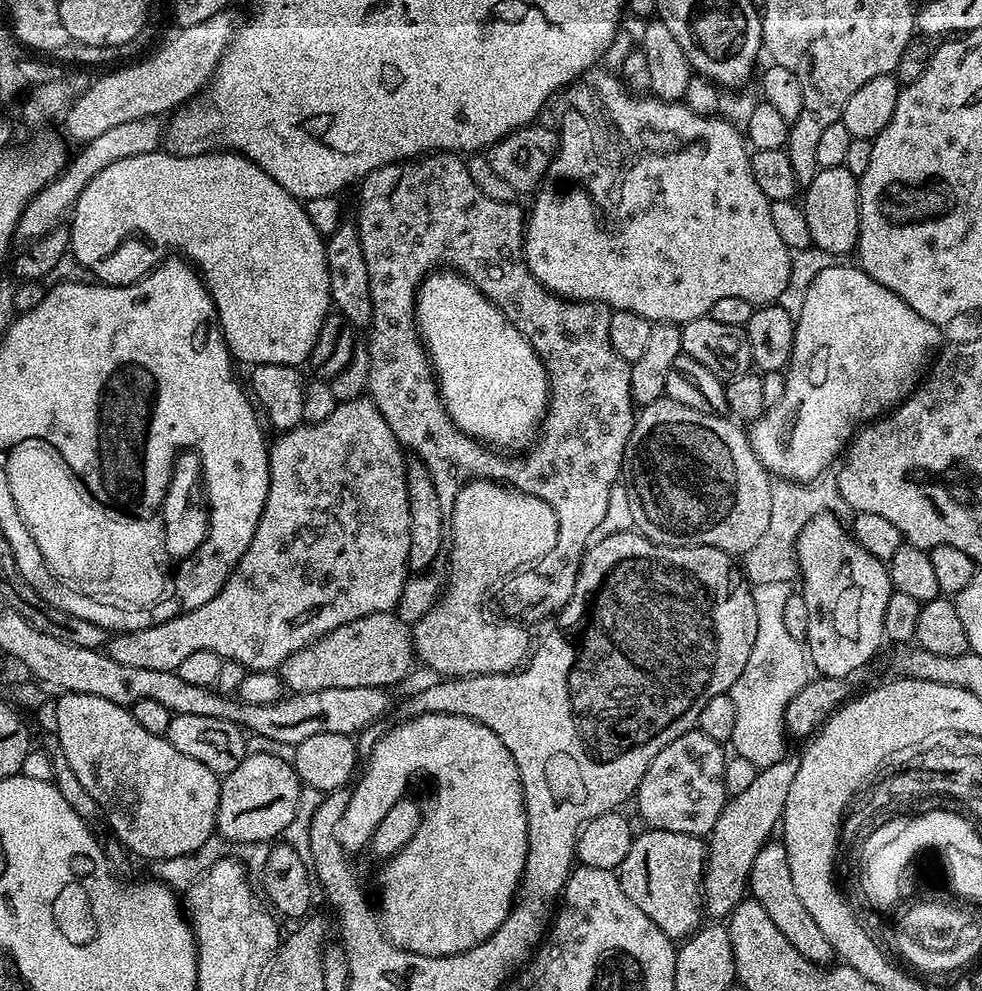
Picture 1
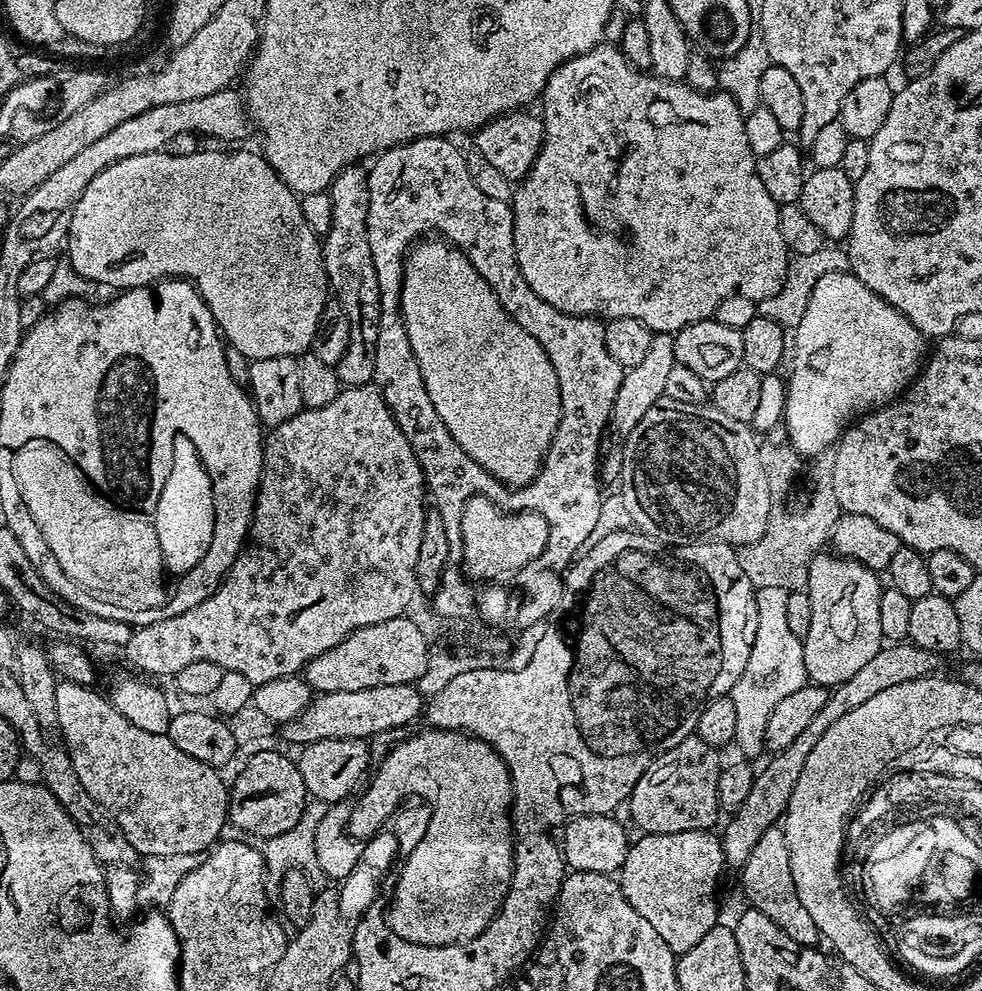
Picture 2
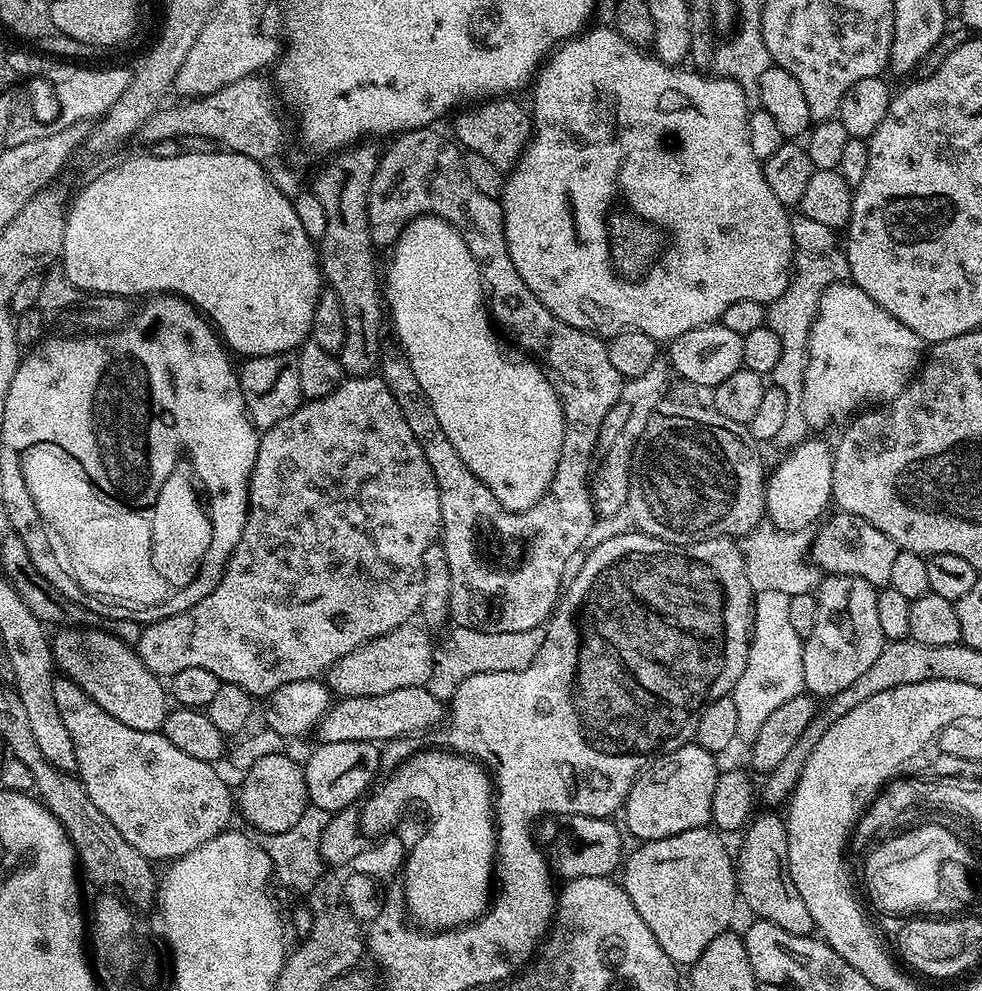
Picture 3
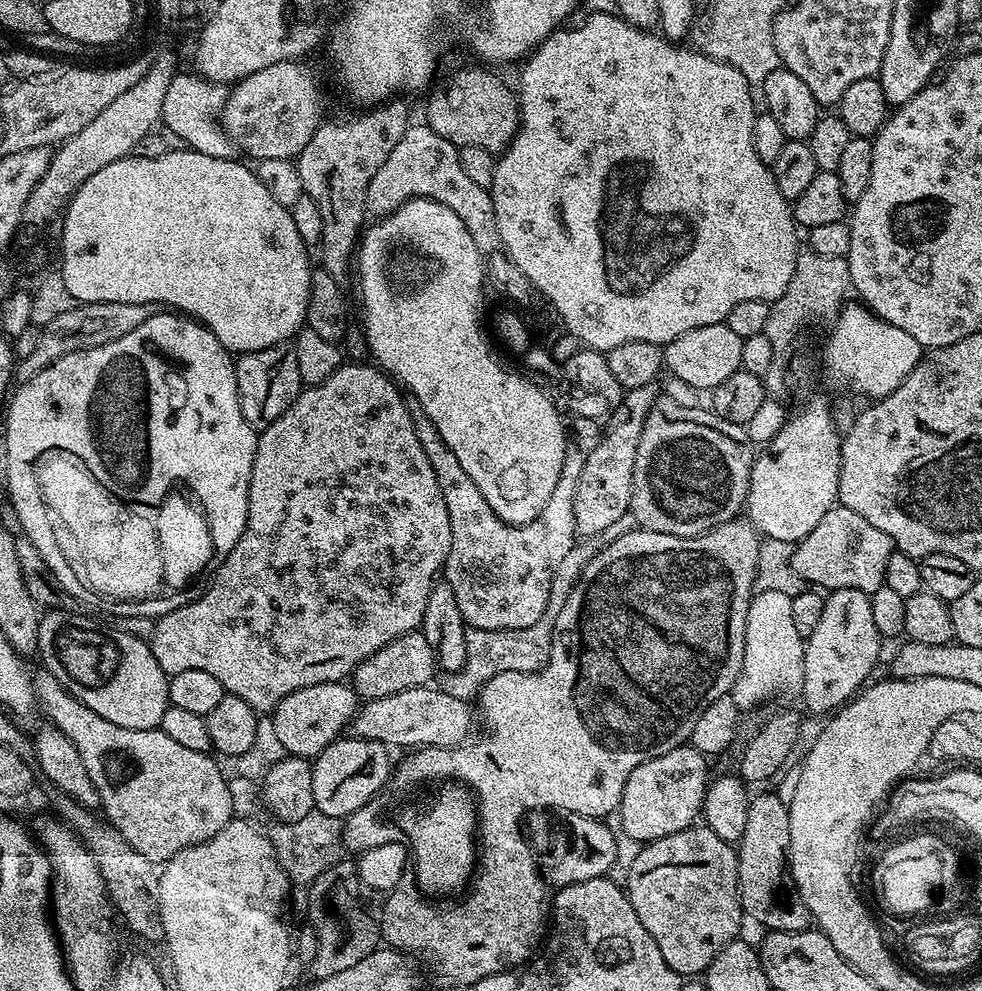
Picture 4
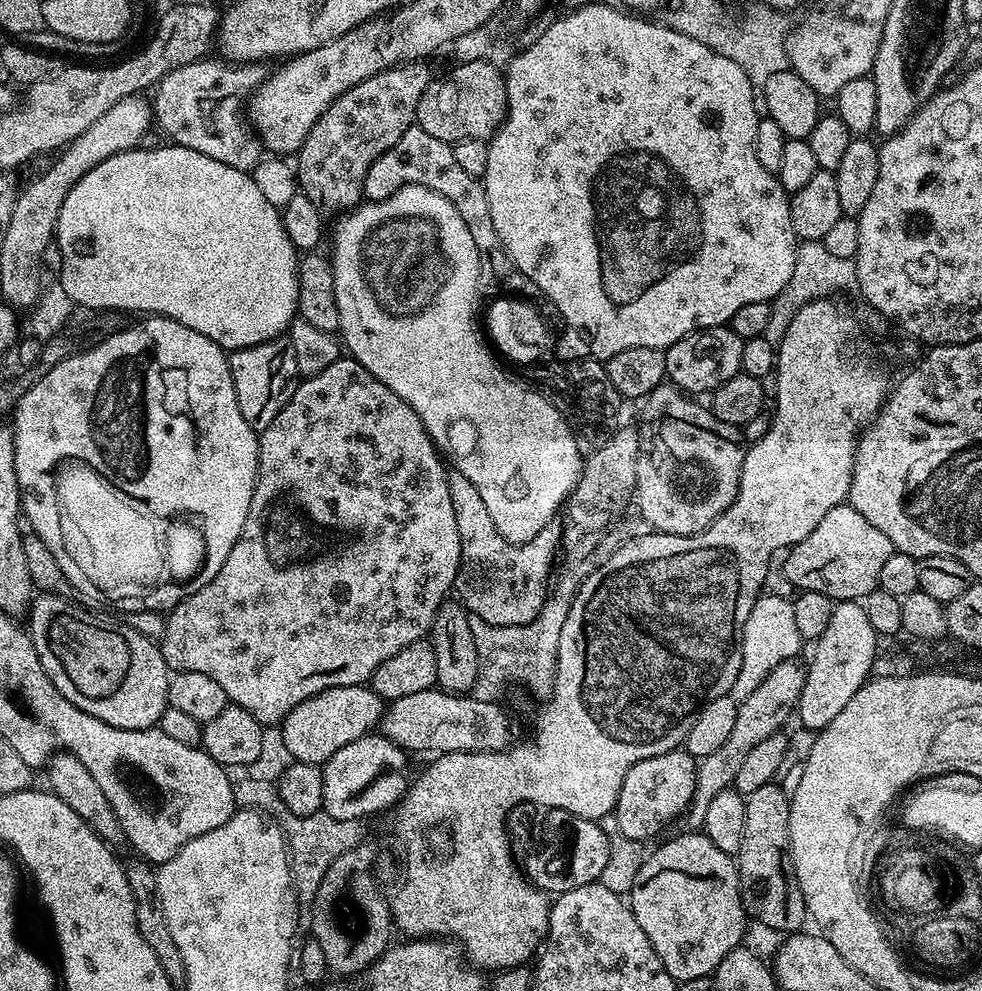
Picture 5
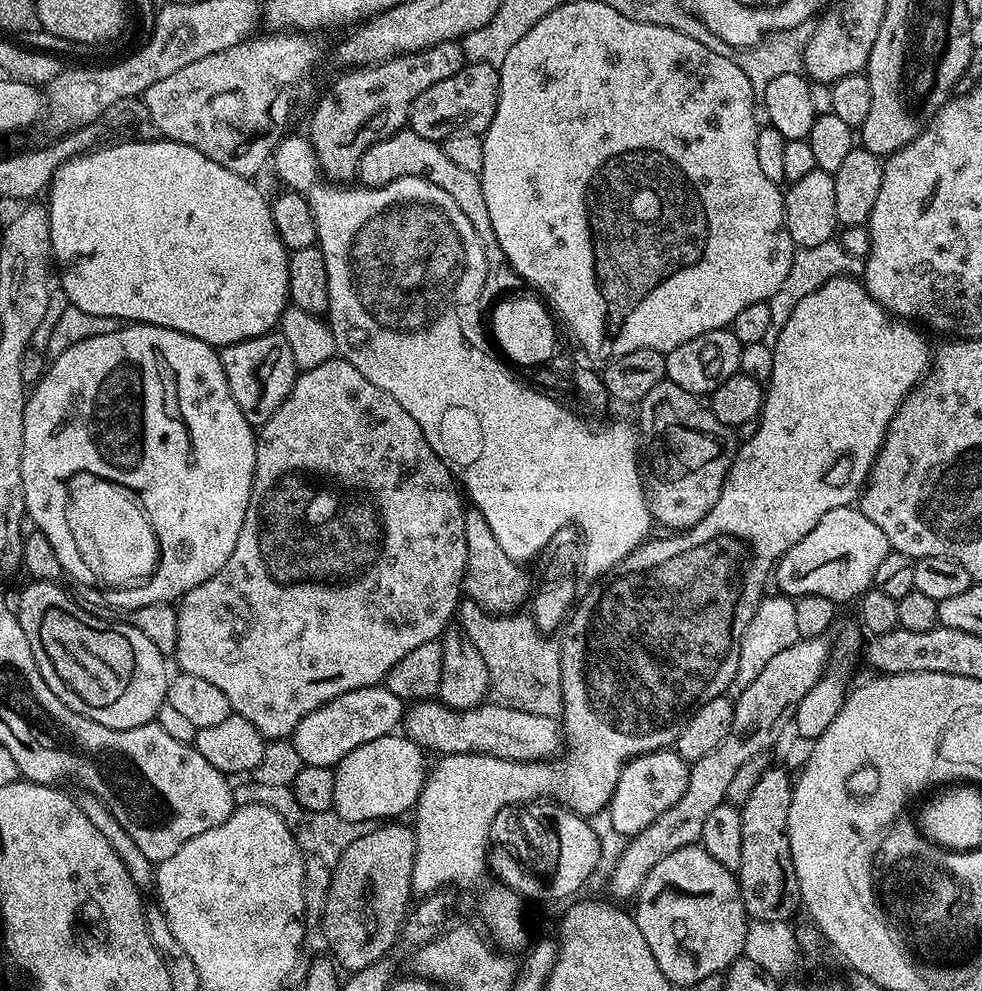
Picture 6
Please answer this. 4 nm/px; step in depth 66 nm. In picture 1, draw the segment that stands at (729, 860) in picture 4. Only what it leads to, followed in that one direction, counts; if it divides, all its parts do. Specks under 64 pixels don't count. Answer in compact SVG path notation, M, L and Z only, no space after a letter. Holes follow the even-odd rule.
M648 828L637 835L630 846L630 854L620 863L618 875L626 898L662 930L673 942L683 941L692 935L702 924L702 885L704 883L704 866L708 863L708 850L705 841L699 836L678 834L670 830Z

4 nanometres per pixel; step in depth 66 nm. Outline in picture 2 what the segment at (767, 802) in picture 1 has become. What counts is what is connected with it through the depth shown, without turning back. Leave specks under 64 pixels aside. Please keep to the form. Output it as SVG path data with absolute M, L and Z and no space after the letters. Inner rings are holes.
M892 642L881 647L870 662L851 677L846 678L846 682L835 685L829 691L826 706L818 710L817 716L806 725L806 730L786 746L786 750L775 753L771 757L772 761L756 772L754 786L750 786L750 798L737 812L731 813L727 817L728 825L722 831L722 843L724 846L724 863L729 869L739 870L743 868L746 858L750 858L750 850L758 843L758 838L768 828L773 827L783 817L784 811L788 808L790 794L794 794L794 786L798 786L798 778L802 774L802 766L806 766L806 758L810 758L814 751L814 745L838 722L838 718L843 718L845 714L850 714L850 710L864 705L869 698L874 698L874 694L882 694L882 690L890 690L890 686L902 686L902 682L920 680L923 676L930 676L941 671L941 653L922 650L917 644L911 642Z

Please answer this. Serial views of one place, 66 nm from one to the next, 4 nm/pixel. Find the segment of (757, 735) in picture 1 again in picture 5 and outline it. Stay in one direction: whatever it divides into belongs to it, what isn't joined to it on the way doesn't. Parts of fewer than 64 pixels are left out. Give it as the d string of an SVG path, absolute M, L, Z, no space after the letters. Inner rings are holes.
M761 594L756 597L754 606L750 610L750 618L746 618L746 626L742 630L742 666L738 670L738 678L734 678L731 695L737 701L745 700L778 666L787 660L799 657L802 641L798 634L798 626L794 626L794 606L792 600L786 596Z

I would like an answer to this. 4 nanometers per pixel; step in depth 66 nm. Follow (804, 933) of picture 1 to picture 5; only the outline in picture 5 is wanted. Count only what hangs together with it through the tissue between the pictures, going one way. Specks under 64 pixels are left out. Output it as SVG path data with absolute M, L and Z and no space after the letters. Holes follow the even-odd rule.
M773 782L754 790L744 801L746 826L742 830L742 846L738 853L740 897L745 913L760 924L783 934L795 934L809 919L798 878L792 869L792 853L788 843L790 796Z

